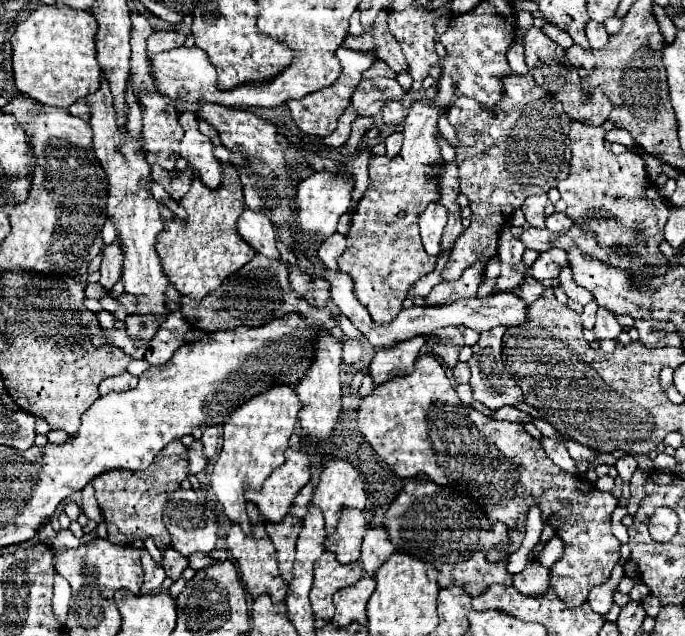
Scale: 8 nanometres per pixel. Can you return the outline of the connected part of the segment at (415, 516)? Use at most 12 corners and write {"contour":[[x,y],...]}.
{"contour":[[410,479],[386,509],[396,551],[476,597],[512,585],[504,523],[432,481]]}

